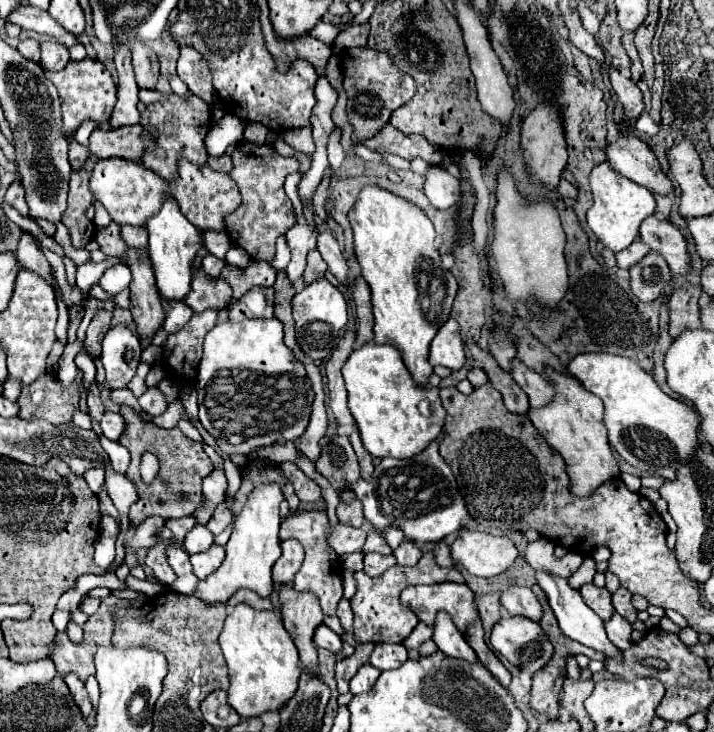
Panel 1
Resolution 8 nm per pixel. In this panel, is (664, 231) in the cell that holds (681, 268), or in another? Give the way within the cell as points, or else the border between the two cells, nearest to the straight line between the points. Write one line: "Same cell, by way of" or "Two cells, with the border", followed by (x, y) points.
Same cell, by way of (666, 250)

